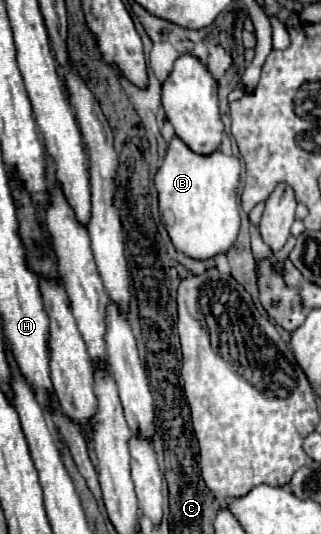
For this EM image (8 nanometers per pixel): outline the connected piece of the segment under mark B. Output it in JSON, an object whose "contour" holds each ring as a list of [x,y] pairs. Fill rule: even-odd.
{"contour":[[[173,135],[163,165],[155,175],[155,187],[159,193],[161,221],[177,251],[193,259],[209,259],[231,249],[241,225],[237,205],[239,173],[239,157],[221,151],[199,155]]]}

